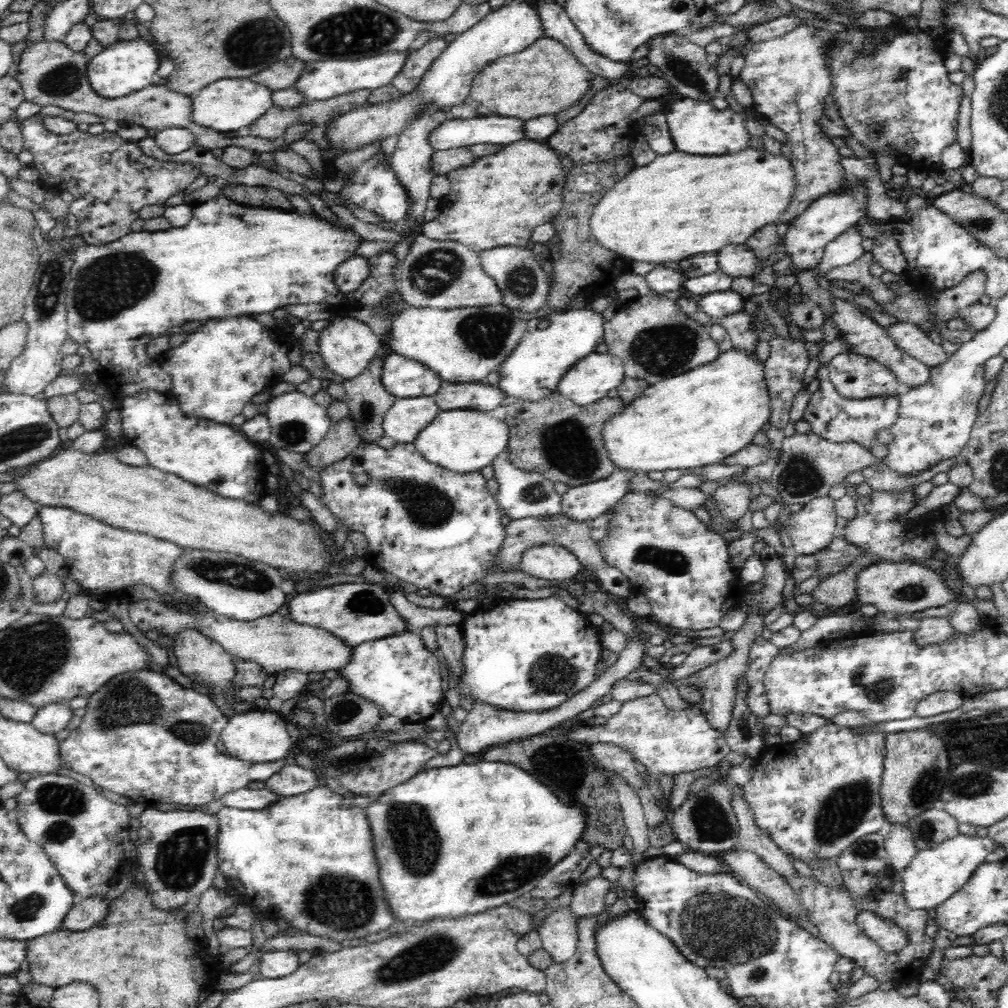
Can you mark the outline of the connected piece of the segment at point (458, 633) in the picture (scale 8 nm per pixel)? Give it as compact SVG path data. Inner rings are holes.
M436 624L434 631L438 636L437 643L439 649L445 655L450 672L453 672L459 678L459 676L462 676L462 656L464 656L464 639L460 625Z

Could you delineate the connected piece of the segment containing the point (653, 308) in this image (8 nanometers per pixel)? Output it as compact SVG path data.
M655 295L639 296L636 300L616 309L615 314L604 324L603 342L608 346L608 353L624 361L625 376L642 378L654 384L691 371L703 364L711 363L721 353L720 347L712 340L710 328L704 327L687 314L684 314L675 300Z

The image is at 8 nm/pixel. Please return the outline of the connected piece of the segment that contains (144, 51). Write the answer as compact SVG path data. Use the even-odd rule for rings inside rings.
M139 37L134 41L117 42L104 46L100 54L91 58L87 65L88 81L92 91L104 98L120 98L151 86L157 80L156 72L164 54Z

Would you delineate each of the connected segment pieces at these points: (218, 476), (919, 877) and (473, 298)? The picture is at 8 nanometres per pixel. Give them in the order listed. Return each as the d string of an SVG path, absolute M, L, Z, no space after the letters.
M154 390L140 391L134 396L126 396L120 404L120 410L122 438L128 440L129 446L139 448L148 457L150 466L179 476L197 487L214 491L226 499L242 499L252 505L260 506L258 500L262 498L262 492L256 492L256 486L262 484L262 452L256 444L248 442L240 432L236 432L234 426L218 424L206 418L186 416L174 396Z
M959 834L944 840L928 850L919 850L907 864L902 873L903 897L910 908L934 910L950 896L956 894L970 880L980 864L986 862L986 856L996 848L992 839L987 837L970 837Z
M426 235L415 238L412 248L399 265L400 292L407 306L416 308L487 307L502 303L500 289L481 265L479 253L455 240L432 240Z

